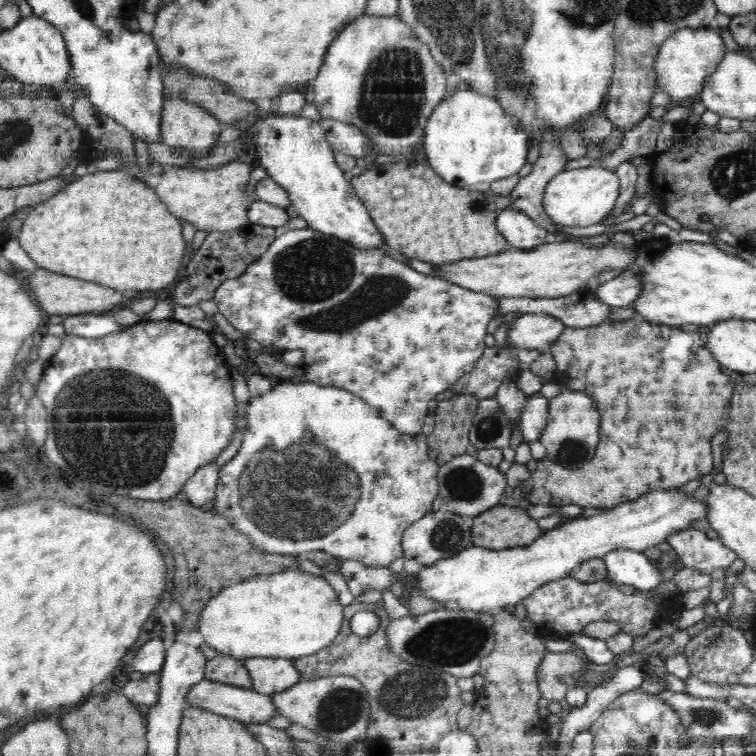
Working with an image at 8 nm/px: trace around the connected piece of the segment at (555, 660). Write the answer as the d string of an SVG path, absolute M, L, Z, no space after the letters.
M547 651L536 670L541 697L548 702L564 702L569 687L560 678L584 668L584 661L574 652Z

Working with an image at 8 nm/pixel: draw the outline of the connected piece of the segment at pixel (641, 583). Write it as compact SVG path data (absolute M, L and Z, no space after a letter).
M619 549L603 557L610 582L638 586L638 590L652 590L660 584L658 568L640 551Z

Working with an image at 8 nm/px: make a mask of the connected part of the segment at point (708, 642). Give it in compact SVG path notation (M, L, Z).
M732 624L725 626L709 626L702 632L690 637L685 647L685 653L689 662L691 674L718 685L733 685L739 682L739 676L755 660L754 651L744 636L742 630Z

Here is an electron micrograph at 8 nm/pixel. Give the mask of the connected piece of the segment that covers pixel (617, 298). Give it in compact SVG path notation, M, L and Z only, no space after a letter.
M626 270L593 292L595 297L608 306L630 307L642 290L642 281Z

